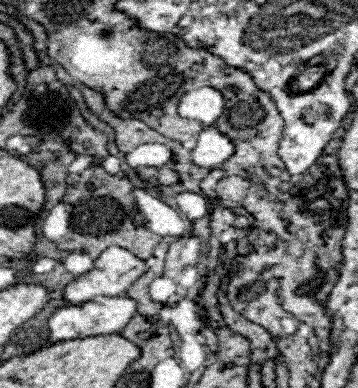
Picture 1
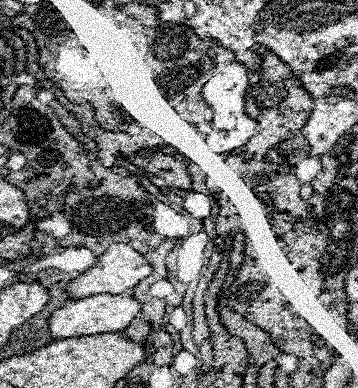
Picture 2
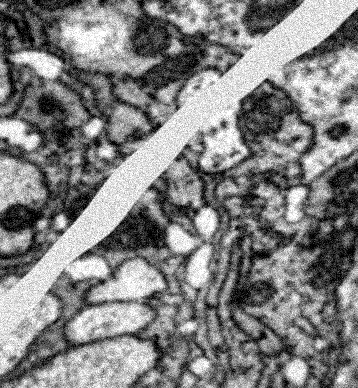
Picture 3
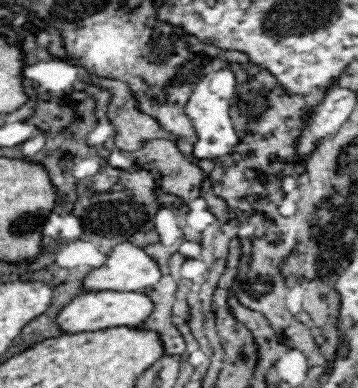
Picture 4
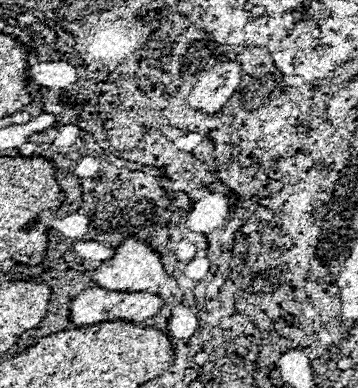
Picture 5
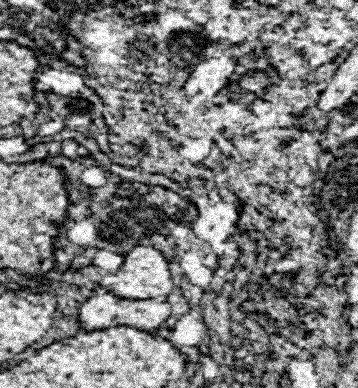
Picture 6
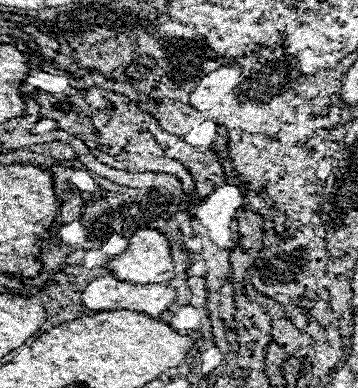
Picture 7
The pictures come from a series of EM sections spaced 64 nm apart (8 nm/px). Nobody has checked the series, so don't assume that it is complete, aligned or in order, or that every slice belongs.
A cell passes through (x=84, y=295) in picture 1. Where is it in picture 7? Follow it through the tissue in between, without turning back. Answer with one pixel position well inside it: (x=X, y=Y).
(x=148, y=260)

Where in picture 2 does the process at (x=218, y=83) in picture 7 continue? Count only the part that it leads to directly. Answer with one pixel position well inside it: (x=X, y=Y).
(x=226, y=90)

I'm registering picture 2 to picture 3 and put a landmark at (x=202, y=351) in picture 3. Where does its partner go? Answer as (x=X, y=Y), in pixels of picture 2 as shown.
(x=188, y=348)

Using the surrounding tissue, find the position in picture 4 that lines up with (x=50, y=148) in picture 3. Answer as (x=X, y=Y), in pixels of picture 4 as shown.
(x=54, y=152)

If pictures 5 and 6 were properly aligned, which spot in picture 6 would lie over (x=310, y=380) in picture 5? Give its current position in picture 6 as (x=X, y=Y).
(x=318, y=387)

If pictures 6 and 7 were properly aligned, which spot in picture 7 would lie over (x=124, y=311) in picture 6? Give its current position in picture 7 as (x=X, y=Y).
(x=123, y=296)

